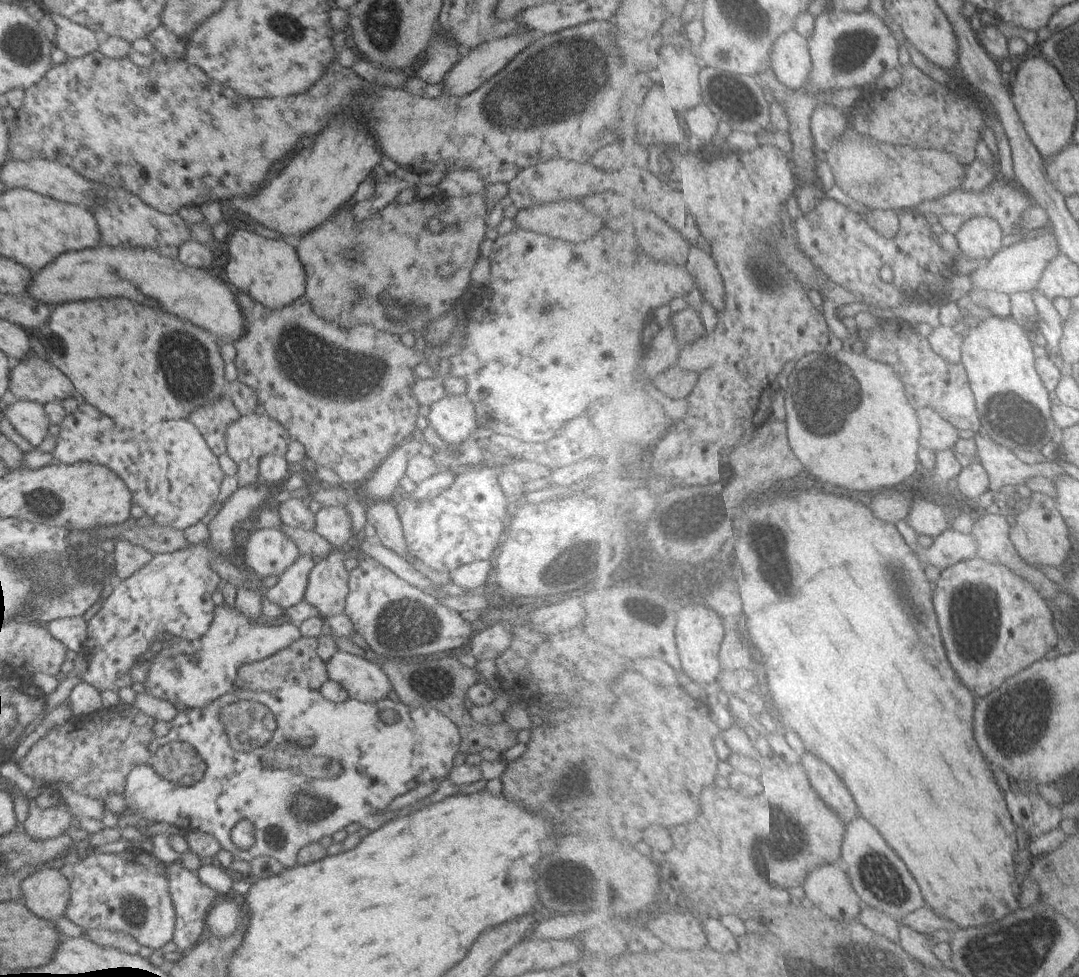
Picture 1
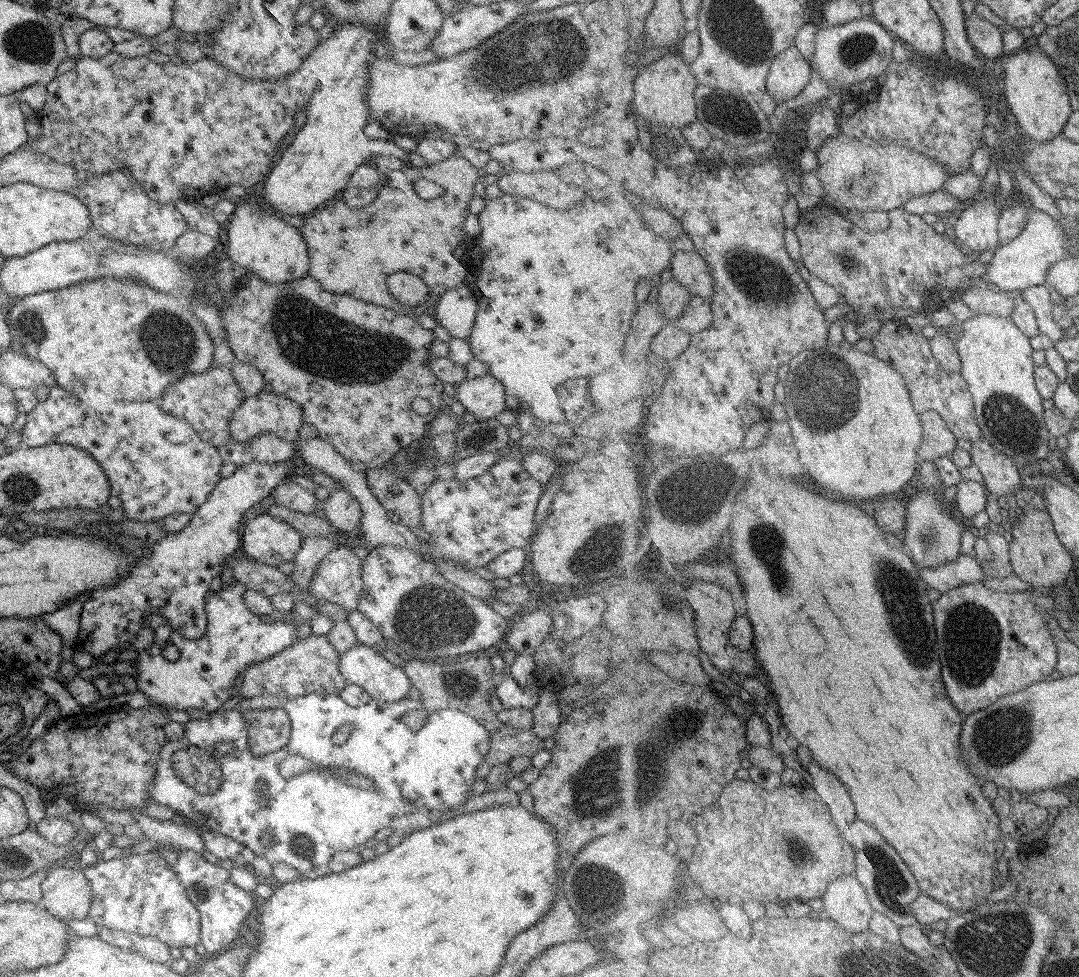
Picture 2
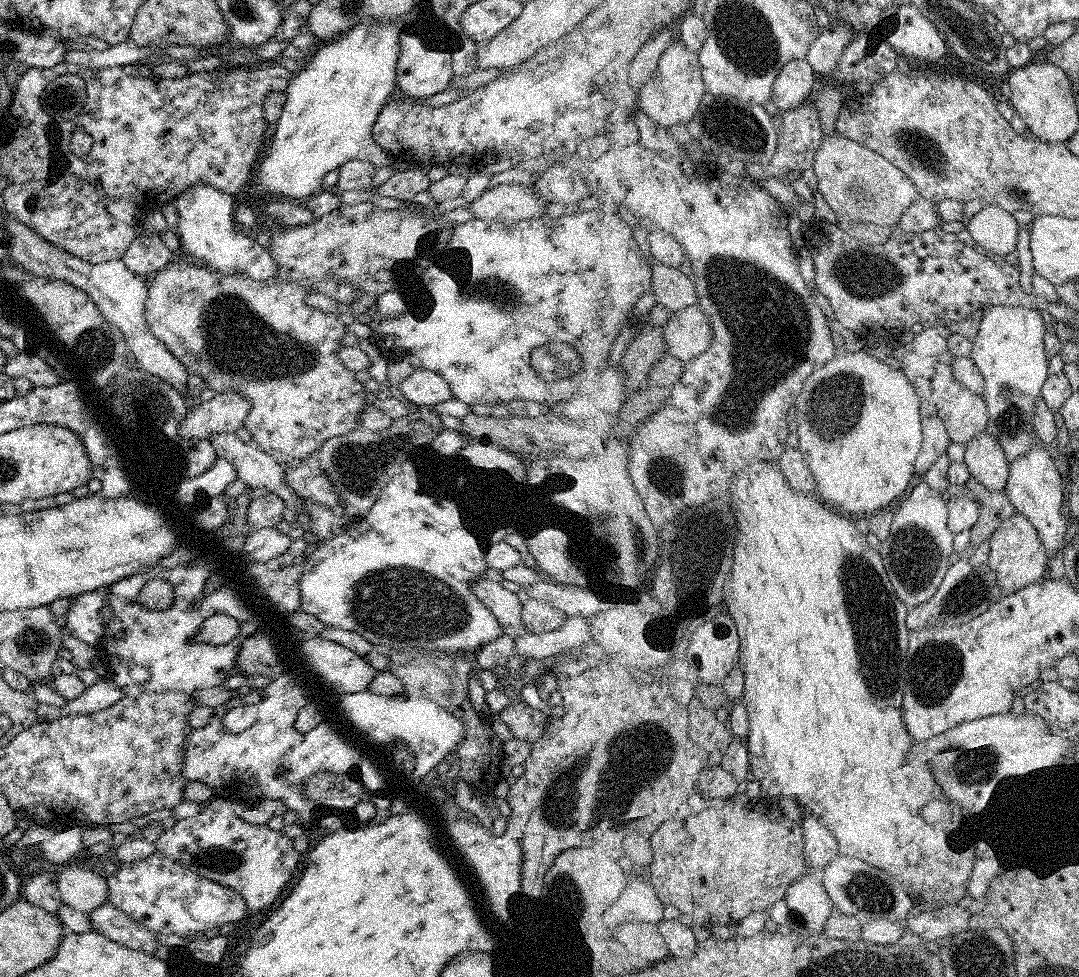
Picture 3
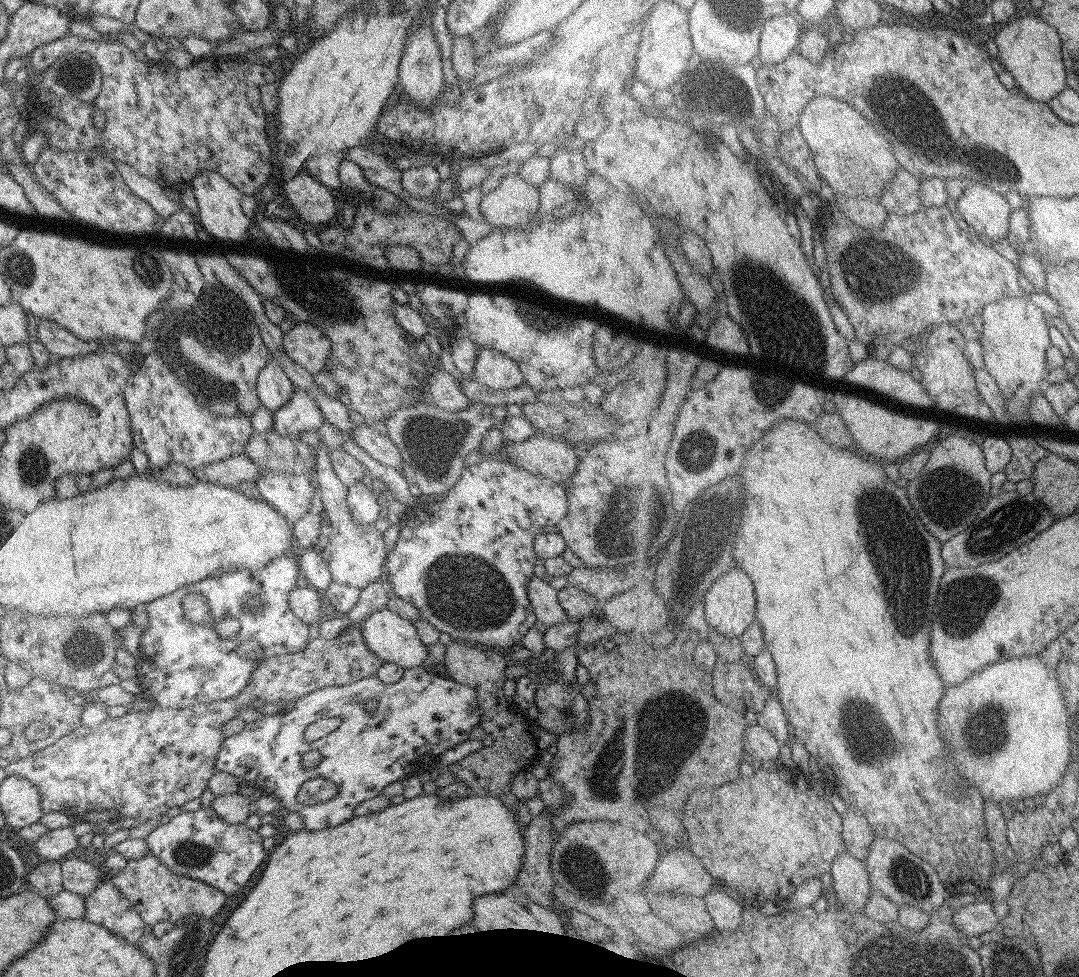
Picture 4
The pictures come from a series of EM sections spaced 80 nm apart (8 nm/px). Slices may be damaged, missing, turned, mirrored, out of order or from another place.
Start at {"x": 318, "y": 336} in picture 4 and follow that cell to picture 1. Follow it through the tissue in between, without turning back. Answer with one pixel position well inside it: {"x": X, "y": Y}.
{"x": 246, "y": 441}

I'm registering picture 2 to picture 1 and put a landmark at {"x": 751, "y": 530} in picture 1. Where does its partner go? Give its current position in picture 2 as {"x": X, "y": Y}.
{"x": 757, "y": 538}

